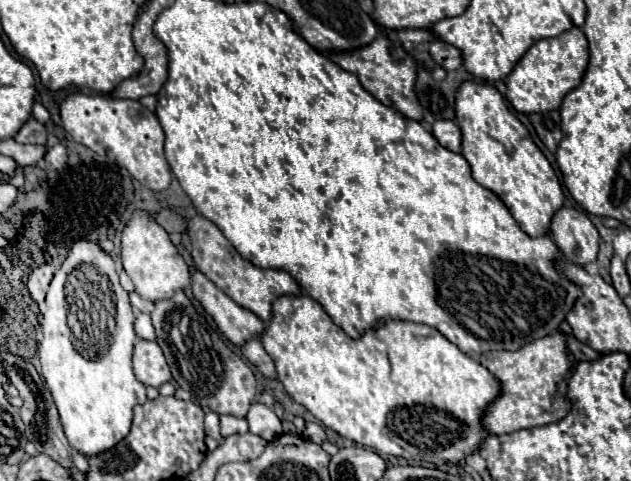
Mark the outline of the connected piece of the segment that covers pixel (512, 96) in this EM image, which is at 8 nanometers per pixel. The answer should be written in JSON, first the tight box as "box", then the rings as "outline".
{"box":[506,28,588,112],"outline":[[[572,28],[554,38],[538,40],[528,48],[528,52],[518,60],[510,76],[506,78],[506,98],[514,110],[530,112],[550,112],[560,108],[562,98],[574,90],[588,66],[588,40],[580,28]]]}

